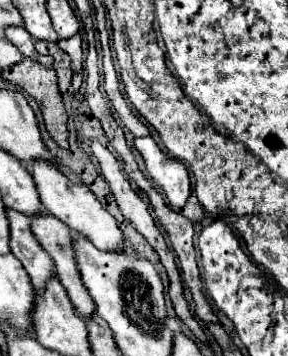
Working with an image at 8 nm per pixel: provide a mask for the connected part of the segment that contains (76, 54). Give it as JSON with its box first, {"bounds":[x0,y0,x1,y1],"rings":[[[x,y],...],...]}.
{"bounds":[58,35,82,71],"rings":[[[74,35],[70,39],[60,39],[58,45],[70,55],[72,59],[72,71],[82,71],[82,47],[80,47],[80,35]]]}

